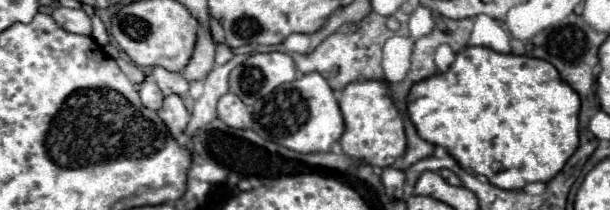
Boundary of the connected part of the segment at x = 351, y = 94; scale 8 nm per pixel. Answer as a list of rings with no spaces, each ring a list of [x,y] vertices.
[[[366,80],[366,82],[352,82],[342,90],[340,110],[344,114],[346,132],[340,138],[342,150],[360,162],[370,166],[392,166],[398,156],[406,152],[406,134],[404,122],[390,98],[388,84],[384,80]]]

